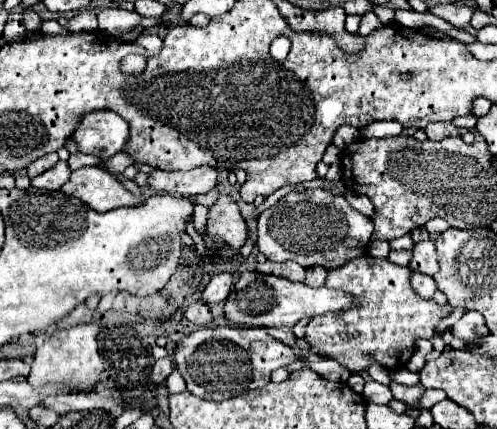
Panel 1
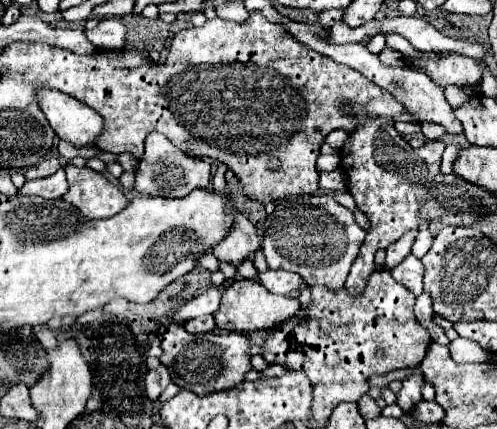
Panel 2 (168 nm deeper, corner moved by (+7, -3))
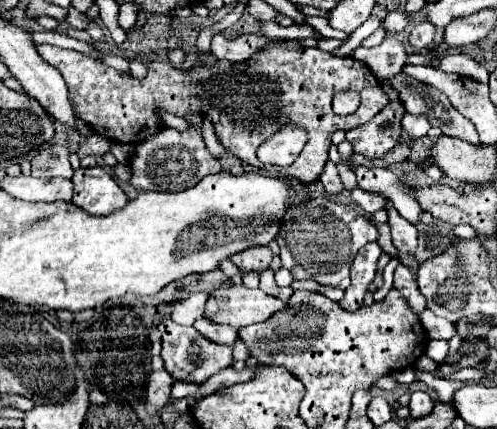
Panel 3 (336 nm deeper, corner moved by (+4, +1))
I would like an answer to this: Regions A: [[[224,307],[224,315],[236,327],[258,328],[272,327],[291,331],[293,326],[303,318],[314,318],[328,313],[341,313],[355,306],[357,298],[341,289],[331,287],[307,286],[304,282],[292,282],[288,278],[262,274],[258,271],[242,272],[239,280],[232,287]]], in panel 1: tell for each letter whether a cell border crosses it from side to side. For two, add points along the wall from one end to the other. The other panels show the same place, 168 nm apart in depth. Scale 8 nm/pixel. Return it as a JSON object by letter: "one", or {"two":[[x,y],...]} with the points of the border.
{"A":"one"}

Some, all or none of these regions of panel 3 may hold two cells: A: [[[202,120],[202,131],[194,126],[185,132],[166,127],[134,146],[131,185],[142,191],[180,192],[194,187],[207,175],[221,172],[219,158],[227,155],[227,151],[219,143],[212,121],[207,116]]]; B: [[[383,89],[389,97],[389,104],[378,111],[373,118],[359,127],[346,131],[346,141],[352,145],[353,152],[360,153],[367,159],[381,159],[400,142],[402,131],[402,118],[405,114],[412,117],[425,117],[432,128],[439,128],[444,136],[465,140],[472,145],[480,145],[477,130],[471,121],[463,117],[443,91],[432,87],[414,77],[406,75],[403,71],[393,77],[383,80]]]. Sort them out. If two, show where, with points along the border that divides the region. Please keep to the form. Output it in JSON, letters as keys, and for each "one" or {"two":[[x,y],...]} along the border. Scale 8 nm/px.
{"A":{"two":[[202,131],[201,135],[206,148],[218,158]]},"B":{"two":[[383,83],[387,83],[398,95],[406,113]]}}

